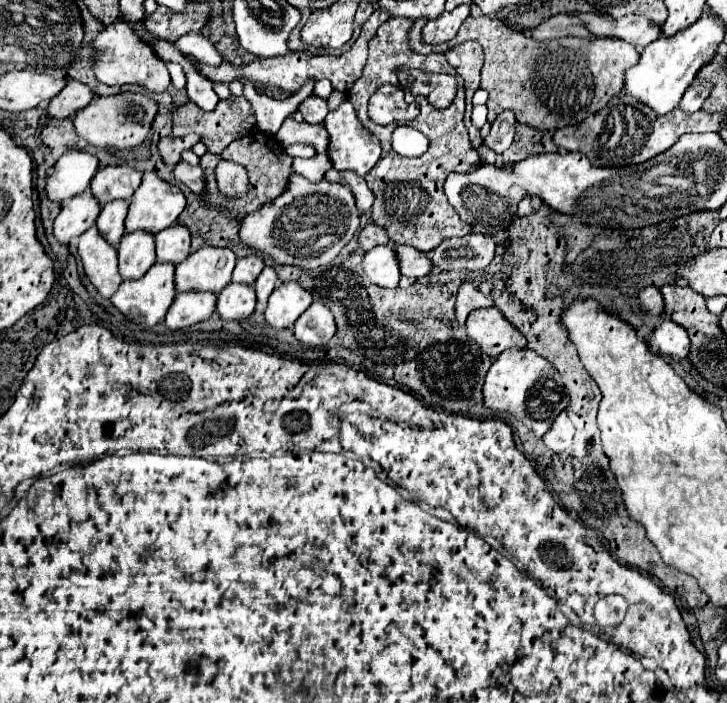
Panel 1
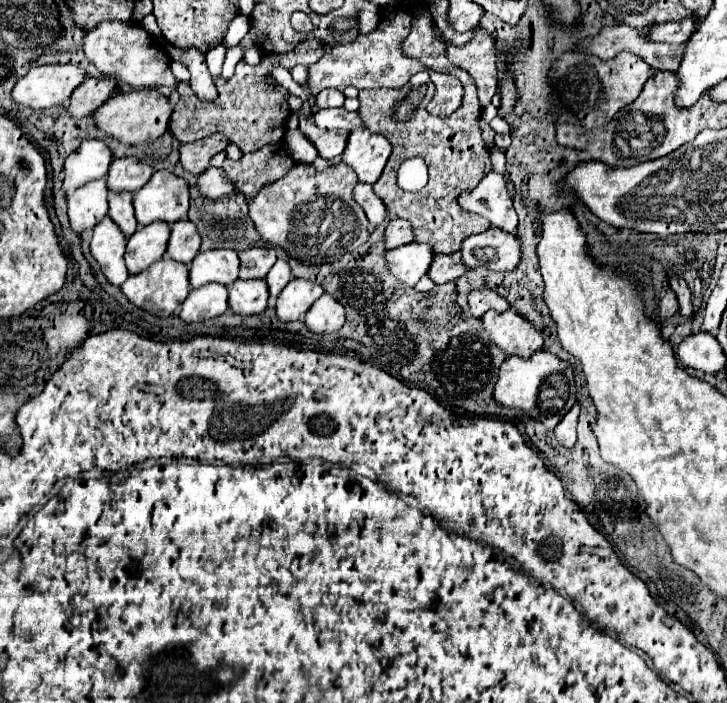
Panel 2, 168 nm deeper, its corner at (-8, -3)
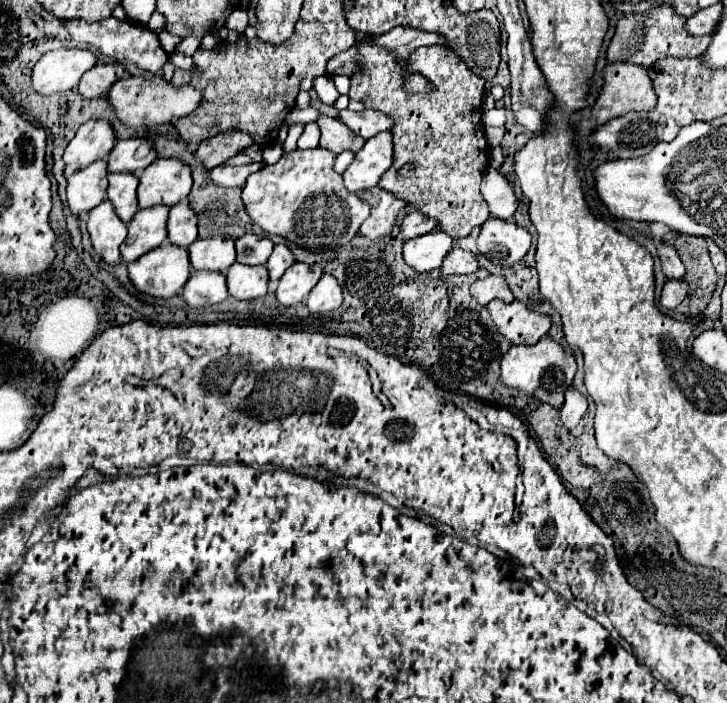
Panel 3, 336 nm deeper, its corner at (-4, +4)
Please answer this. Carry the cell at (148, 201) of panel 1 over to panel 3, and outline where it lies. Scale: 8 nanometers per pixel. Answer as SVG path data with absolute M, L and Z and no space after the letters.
M156 159L138 181L138 209L184 203L192 187L190 167L176 159Z

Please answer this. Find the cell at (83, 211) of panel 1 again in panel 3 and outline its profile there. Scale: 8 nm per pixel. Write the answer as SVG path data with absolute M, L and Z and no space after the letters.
M94 161L94 165L76 171L68 179L66 193L68 193L68 207L72 215L88 213L106 199L106 187L108 187L106 175L108 175L106 163Z

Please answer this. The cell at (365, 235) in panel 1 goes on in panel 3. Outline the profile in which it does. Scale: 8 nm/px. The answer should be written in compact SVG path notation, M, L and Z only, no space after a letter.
M410 211L400 223L400 235L402 239L414 239L424 233L430 233L434 227L436 227L436 221L432 221L430 217L424 217L418 211Z

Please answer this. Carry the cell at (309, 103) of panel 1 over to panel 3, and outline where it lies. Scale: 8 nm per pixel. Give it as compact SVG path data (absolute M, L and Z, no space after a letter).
M338 111L338 119L344 121L354 133L358 133L360 137L368 139L380 131L390 131L392 129L392 119L380 111Z

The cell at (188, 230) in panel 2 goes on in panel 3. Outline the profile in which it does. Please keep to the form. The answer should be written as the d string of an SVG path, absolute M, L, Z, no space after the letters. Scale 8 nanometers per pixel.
M188 203L174 205L168 215L168 241L188 249L198 239L196 215Z

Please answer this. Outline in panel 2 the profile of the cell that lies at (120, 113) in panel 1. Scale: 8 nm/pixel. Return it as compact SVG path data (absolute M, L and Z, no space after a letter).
M134 90L134 92L116 92L112 94L106 104L102 104L94 112L96 126L106 134L114 136L122 144L142 144L160 138L168 130L172 106L170 100L158 90Z

